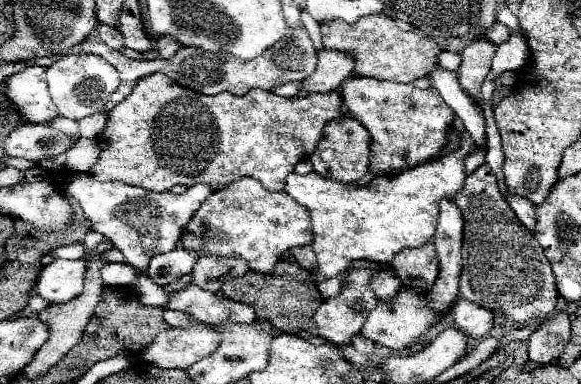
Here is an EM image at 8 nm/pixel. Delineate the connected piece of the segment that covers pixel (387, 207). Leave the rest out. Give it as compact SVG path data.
M458 149L398 175L376 177L360 189L354 189L352 183L346 185L322 179L318 173L290 173L286 177L284 191L290 193L294 201L310 209L314 225L312 249L318 257L316 269L324 277L334 277L344 273L352 261L366 259L374 263L390 263L398 251L428 243L436 231L438 201L448 195L454 197L462 189L466 179L464 157L466 153Z

